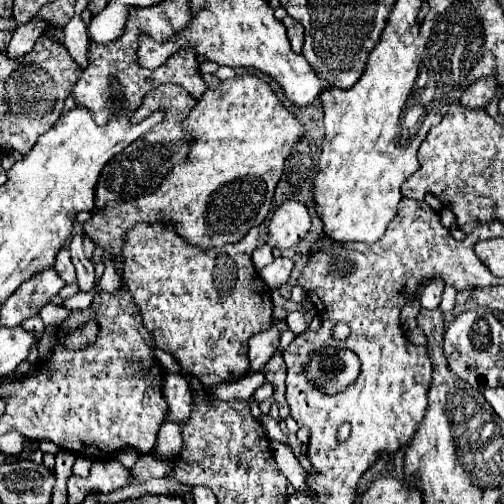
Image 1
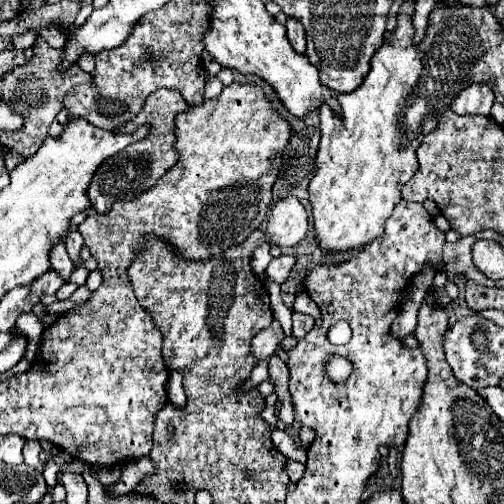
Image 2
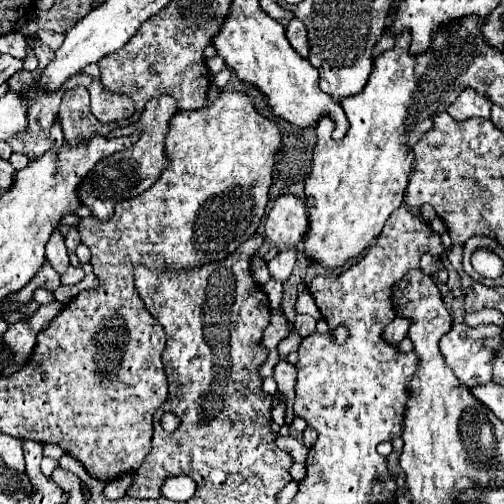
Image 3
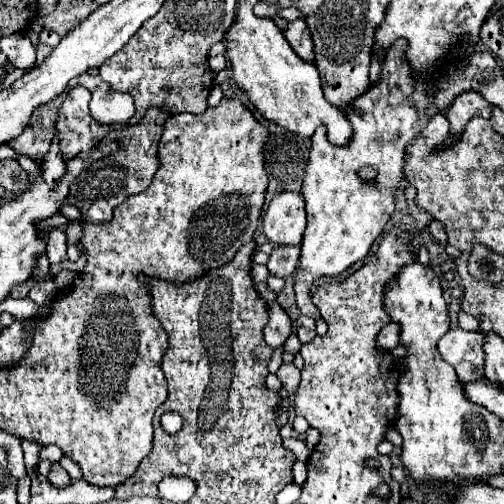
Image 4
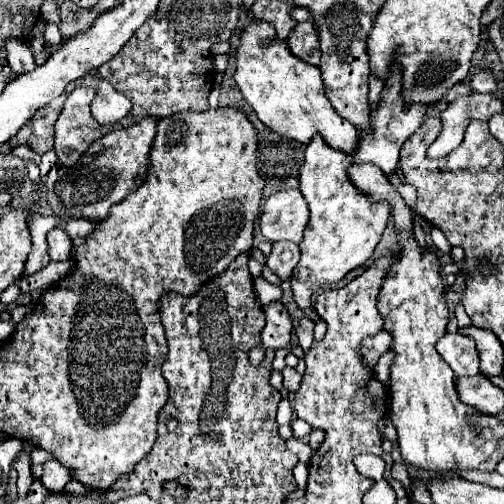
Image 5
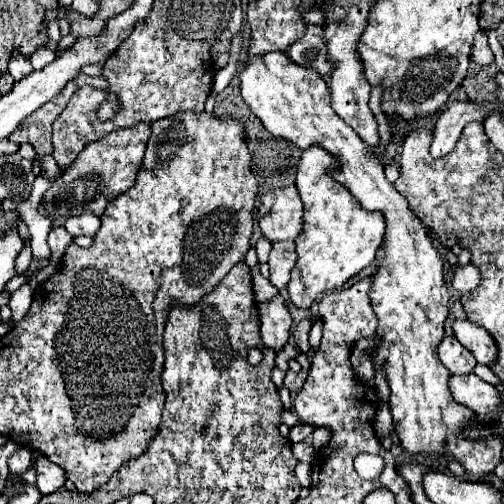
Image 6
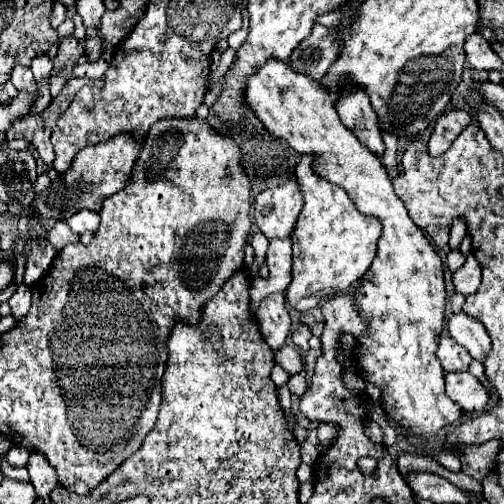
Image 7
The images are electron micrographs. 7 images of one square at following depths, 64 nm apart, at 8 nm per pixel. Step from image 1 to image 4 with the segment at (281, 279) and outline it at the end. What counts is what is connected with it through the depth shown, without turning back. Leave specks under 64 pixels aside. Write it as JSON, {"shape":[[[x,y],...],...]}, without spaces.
{"shape":[[[278,246],[272,250],[266,266],[270,274],[278,278],[288,278],[298,266],[298,256],[300,256],[300,246]]]}

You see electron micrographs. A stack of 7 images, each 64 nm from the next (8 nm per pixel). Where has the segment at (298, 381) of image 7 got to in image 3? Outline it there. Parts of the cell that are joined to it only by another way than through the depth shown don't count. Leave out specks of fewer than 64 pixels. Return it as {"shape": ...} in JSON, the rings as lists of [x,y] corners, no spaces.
{"shape":[[[280,360],[274,366],[274,380],[278,384],[278,392],[286,402],[286,424],[292,422],[294,412],[292,412],[292,404],[294,404],[294,384],[296,384],[296,368],[290,362]]]}

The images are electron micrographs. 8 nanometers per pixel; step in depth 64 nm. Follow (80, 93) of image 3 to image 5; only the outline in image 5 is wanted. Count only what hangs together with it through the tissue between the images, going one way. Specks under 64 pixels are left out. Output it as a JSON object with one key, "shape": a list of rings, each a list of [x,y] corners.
{"shape":[[[64,102],[64,108],[56,120],[56,134],[54,134],[54,148],[58,152],[60,162],[68,168],[76,166],[80,156],[92,146],[92,142],[100,140],[110,130],[112,130],[112,126],[102,126],[92,118],[90,102]]]}

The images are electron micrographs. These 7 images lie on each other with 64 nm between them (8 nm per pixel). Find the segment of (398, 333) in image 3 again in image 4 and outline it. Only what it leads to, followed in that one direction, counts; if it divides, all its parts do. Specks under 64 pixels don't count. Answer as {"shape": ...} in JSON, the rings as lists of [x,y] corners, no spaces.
{"shape":[[[390,322],[388,326],[384,326],[382,330],[380,330],[380,334],[378,334],[378,346],[382,348],[382,350],[392,350],[392,348],[396,348],[398,346],[398,342],[400,342],[400,326],[398,324],[394,324],[394,322]]]}

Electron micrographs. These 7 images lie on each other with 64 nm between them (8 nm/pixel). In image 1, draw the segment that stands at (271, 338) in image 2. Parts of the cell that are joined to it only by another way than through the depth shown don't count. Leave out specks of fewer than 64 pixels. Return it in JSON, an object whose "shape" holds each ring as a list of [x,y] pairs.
{"shape":[[[272,326],[266,332],[254,334],[250,338],[250,370],[248,370],[248,374],[262,370],[266,366],[266,362],[278,350],[278,344],[280,344],[280,332],[276,330],[276,326]]]}

